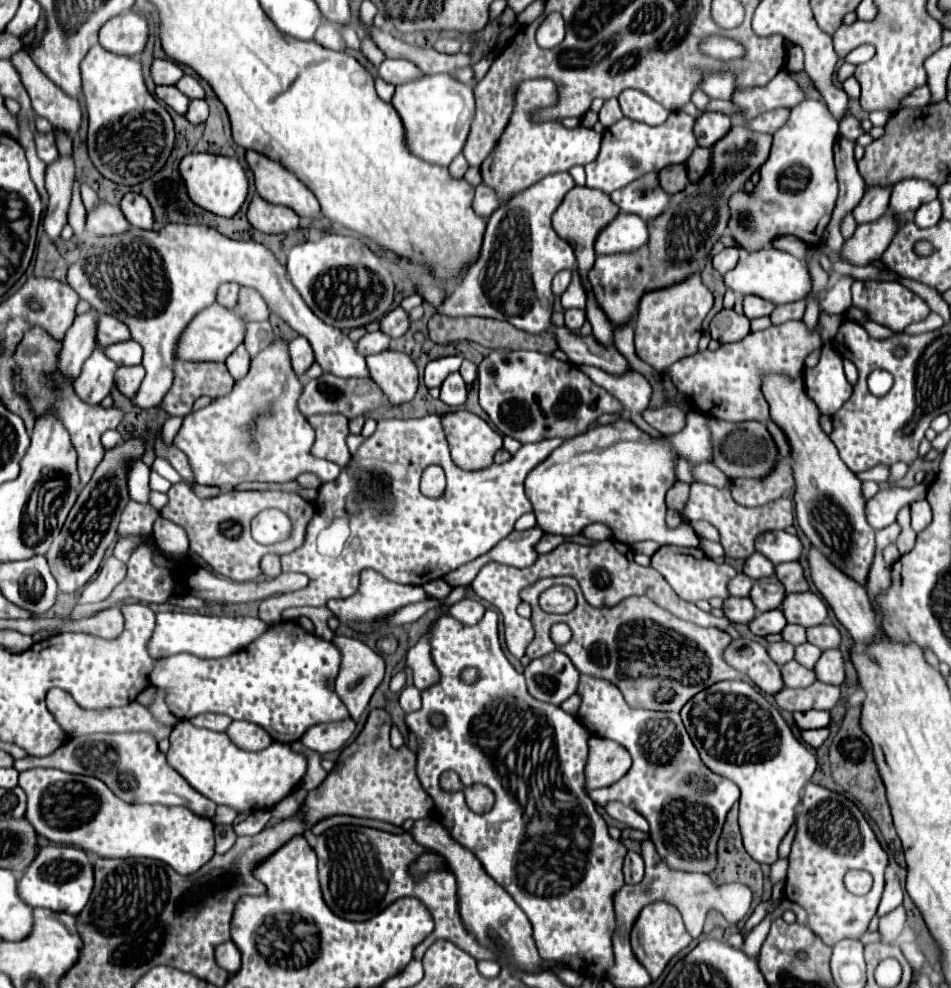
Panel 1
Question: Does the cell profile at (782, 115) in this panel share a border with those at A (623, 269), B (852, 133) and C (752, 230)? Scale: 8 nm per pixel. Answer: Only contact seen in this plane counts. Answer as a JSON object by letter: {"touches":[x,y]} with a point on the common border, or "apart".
{"A":{"touches":[756,130]},"B":"apart","C":{"touches":[785,122]}}

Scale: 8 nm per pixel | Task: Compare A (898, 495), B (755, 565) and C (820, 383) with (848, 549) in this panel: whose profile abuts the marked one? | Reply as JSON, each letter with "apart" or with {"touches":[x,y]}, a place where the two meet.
{"A":{"touches":[866,518]},"B":"apart","C":{"touches":[811,398]}}

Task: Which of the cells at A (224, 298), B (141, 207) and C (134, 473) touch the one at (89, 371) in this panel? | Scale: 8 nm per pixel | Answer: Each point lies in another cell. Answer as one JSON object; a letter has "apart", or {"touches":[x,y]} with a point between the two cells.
{"A":"apart","B":"apart","C":"apart"}

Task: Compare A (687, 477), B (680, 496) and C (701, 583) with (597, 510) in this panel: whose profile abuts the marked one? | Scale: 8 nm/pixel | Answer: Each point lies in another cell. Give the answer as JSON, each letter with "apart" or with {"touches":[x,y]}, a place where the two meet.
{"A":{"touches":[675,465]},"B":{"touches":[667,492]},"C":{"touches":[679,546]}}

